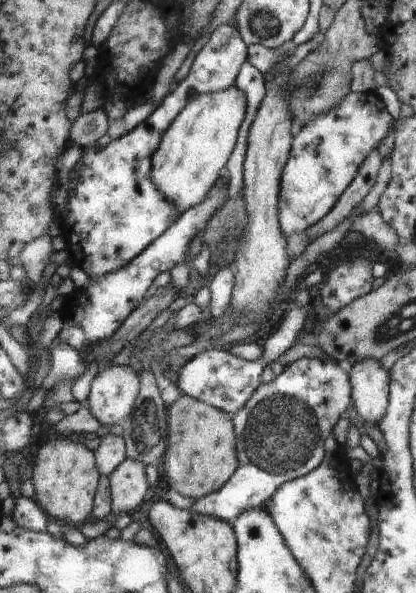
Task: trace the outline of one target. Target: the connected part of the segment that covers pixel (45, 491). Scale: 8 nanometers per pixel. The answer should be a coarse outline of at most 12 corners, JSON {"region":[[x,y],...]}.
{"region":[[55,434],[35,454],[35,498],[65,526],[90,522],[97,453]]}

